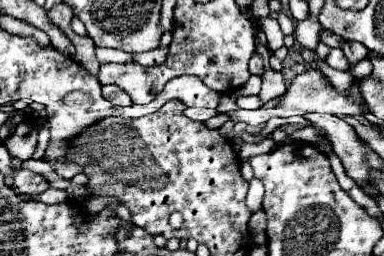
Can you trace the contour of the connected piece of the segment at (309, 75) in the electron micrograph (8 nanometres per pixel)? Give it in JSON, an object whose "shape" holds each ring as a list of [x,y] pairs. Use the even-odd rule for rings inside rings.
{"shape":[[[307,69],[305,73],[295,77],[291,87],[287,89],[283,101],[277,107],[273,107],[273,109],[255,109],[255,111],[235,109],[235,111],[229,113],[229,117],[233,121],[243,121],[243,123],[249,123],[249,125],[261,125],[261,123],[267,123],[271,117],[291,117],[291,115],[301,115],[301,113],[317,111],[317,113],[331,113],[331,115],[351,115],[355,119],[363,121],[365,119],[365,113],[363,113],[365,99],[361,97],[359,85],[361,85],[361,81],[355,79],[353,85],[347,91],[339,91],[339,89],[335,89],[329,83],[329,79],[319,69]]]}

